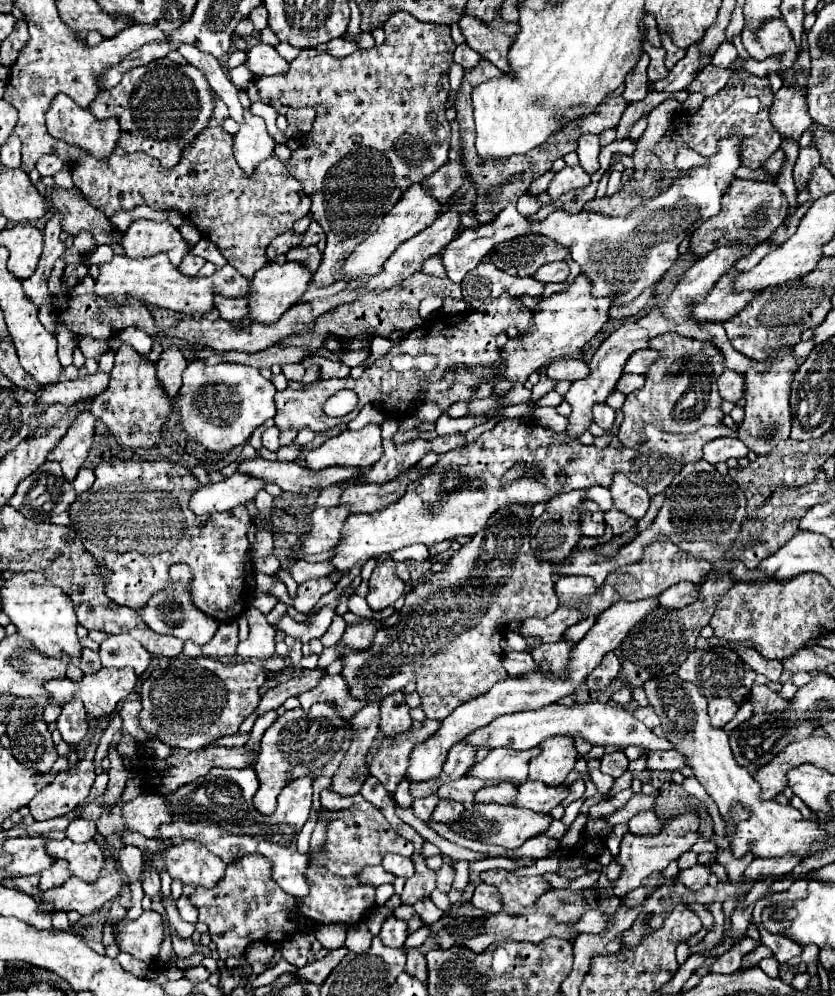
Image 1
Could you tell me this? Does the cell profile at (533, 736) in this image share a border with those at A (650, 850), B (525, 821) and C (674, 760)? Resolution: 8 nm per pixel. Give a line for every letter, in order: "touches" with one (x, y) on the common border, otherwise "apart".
A: apart
B: apart
C: touches (660, 750)

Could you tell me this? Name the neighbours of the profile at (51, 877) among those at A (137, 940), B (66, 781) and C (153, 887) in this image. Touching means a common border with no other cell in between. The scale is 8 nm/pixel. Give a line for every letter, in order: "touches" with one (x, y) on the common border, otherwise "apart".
A: apart
B: apart
C: apart

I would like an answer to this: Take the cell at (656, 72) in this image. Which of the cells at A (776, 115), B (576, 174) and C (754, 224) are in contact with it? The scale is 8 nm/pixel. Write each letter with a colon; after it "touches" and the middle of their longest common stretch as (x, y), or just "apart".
A: apart
B: apart
C: apart

